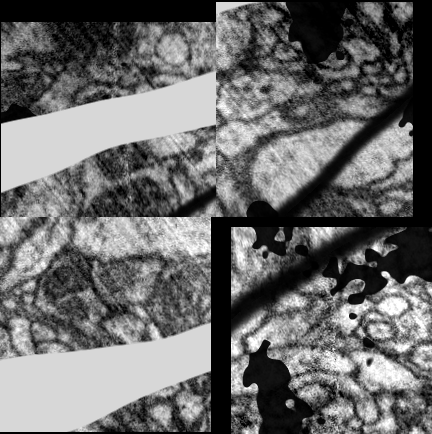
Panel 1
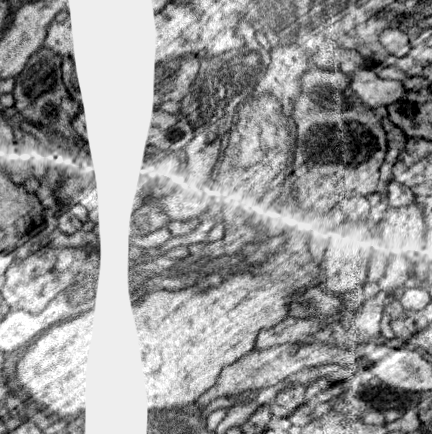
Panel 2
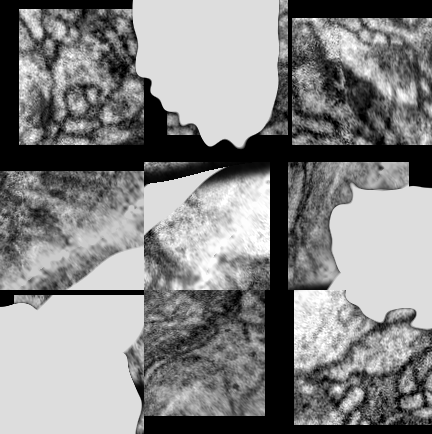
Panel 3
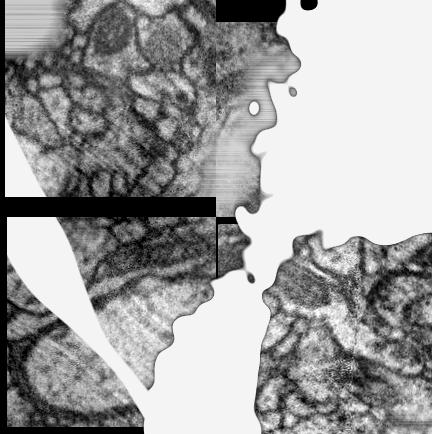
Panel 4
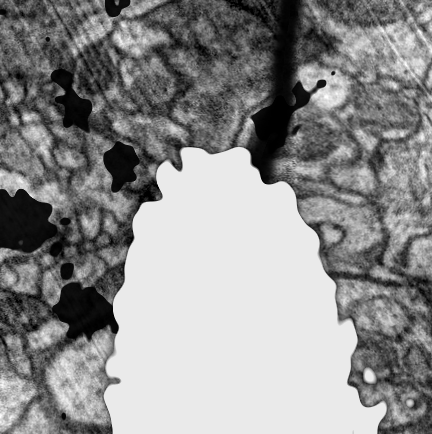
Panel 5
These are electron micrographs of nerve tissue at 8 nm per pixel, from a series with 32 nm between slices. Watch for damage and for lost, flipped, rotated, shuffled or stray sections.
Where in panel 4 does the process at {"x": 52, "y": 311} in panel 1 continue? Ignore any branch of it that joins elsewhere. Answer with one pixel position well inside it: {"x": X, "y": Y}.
{"x": 112, "y": 50}

